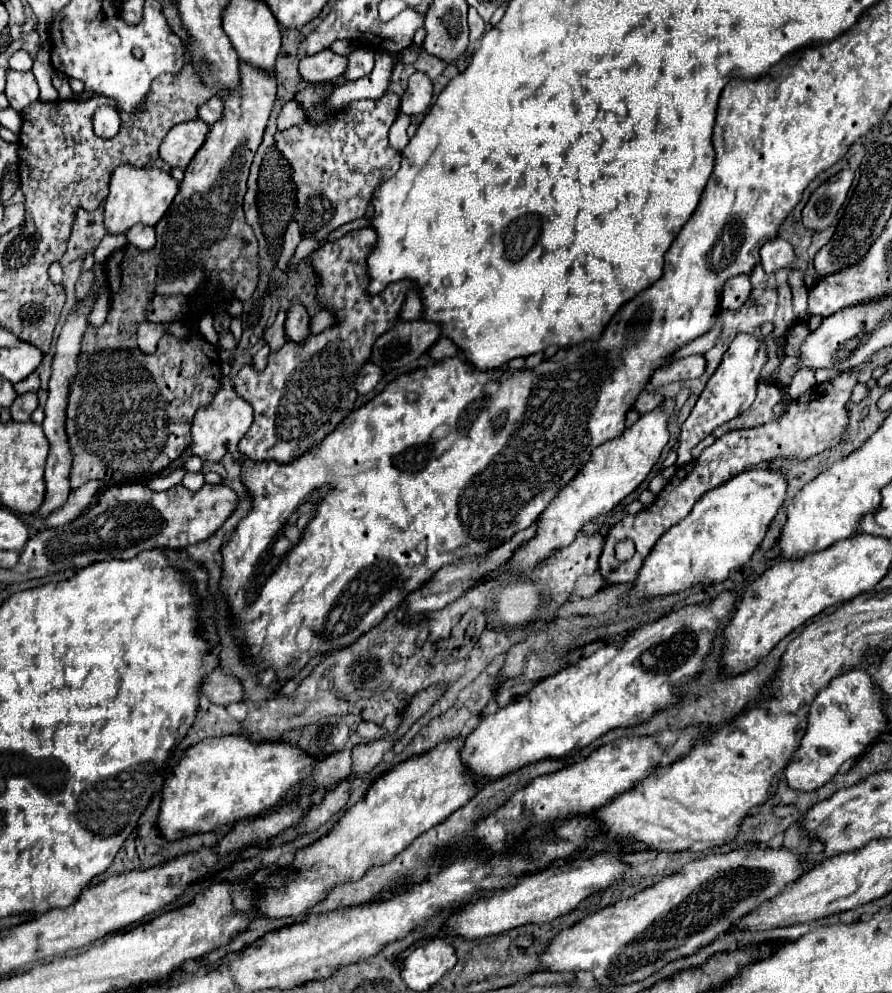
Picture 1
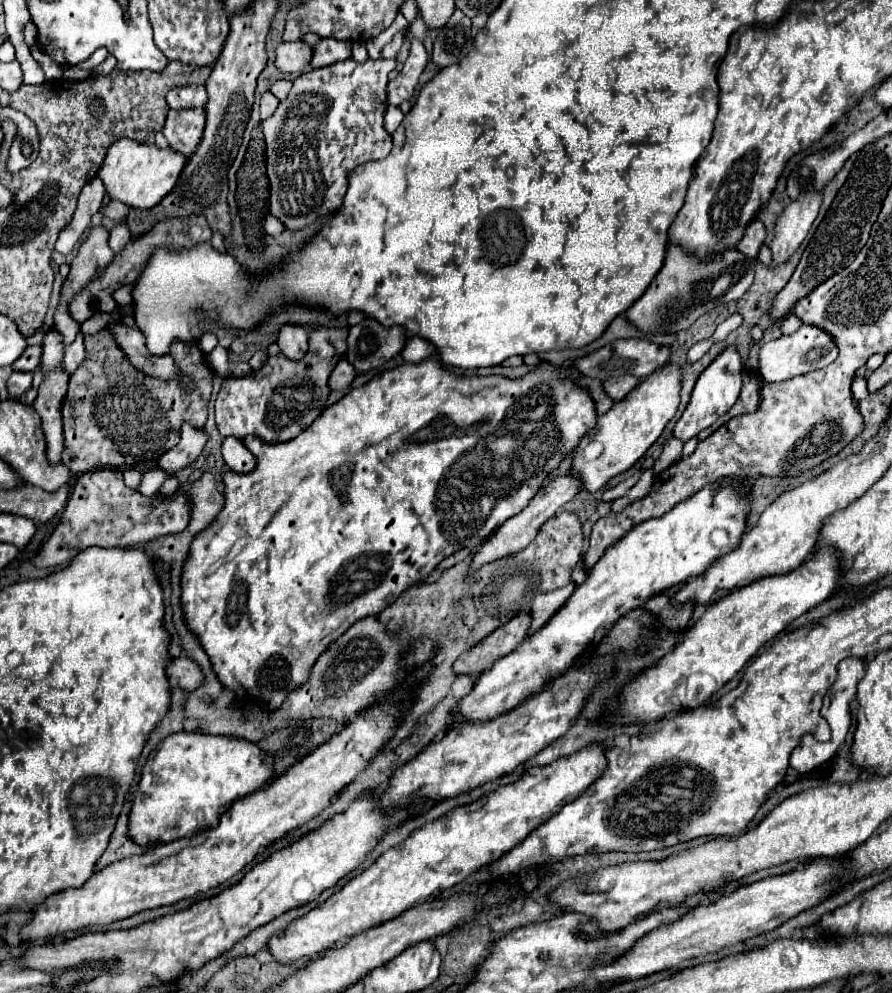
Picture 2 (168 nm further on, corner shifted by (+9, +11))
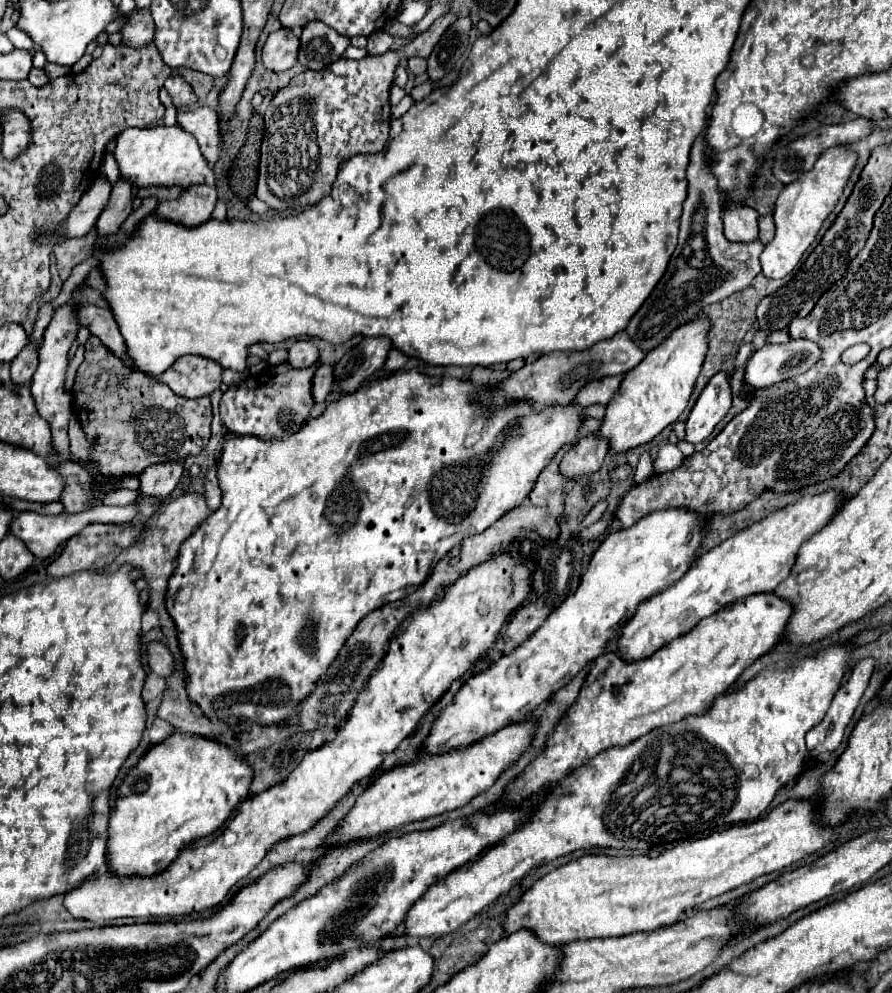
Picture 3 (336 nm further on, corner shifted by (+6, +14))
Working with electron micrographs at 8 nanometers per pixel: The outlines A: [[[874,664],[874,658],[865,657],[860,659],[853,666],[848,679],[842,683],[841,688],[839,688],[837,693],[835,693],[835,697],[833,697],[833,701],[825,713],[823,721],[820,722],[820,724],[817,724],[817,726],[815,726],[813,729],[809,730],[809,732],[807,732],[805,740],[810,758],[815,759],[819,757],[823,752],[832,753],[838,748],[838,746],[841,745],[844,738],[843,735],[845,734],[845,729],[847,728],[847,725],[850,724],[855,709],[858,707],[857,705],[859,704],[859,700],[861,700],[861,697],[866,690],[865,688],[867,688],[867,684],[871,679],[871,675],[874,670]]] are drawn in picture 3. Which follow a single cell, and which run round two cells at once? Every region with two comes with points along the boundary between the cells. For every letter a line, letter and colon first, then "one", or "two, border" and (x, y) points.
A: one

